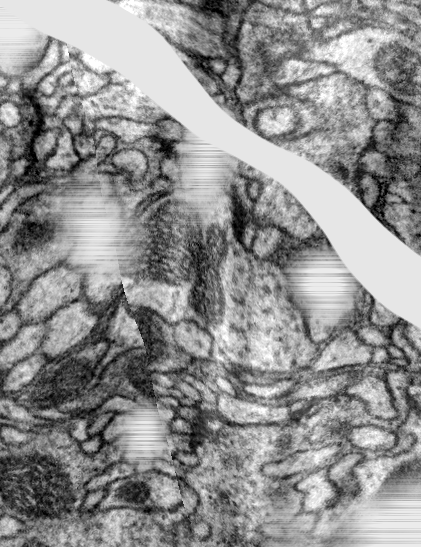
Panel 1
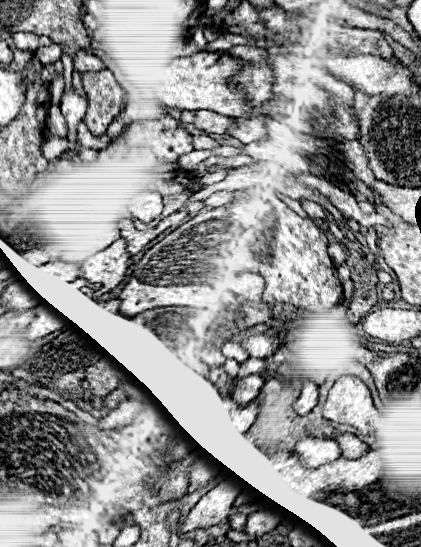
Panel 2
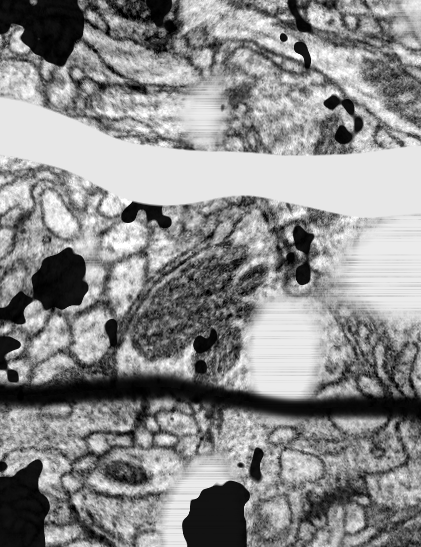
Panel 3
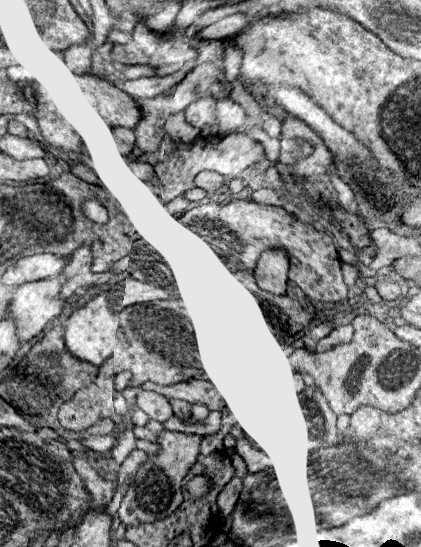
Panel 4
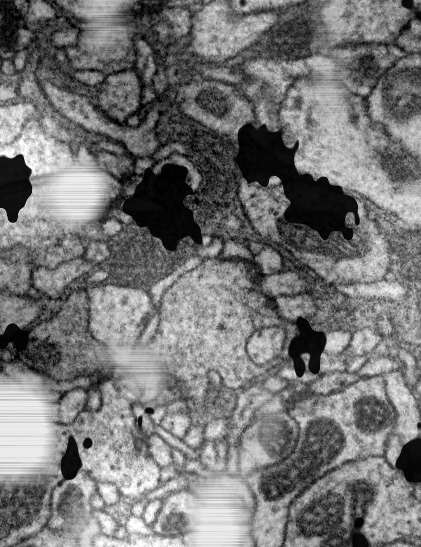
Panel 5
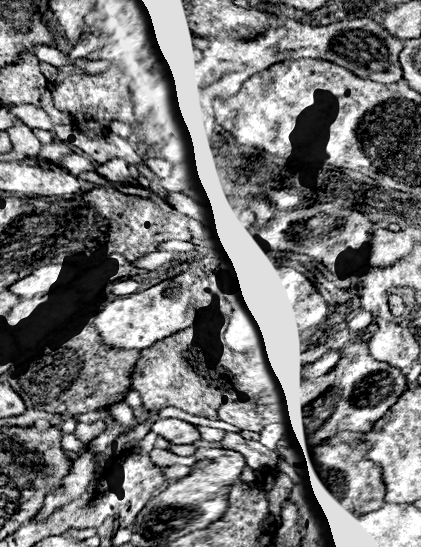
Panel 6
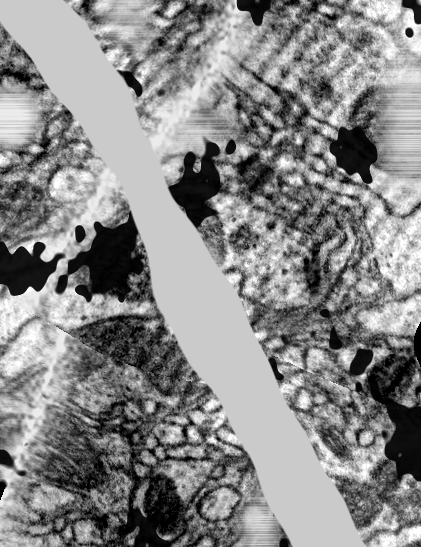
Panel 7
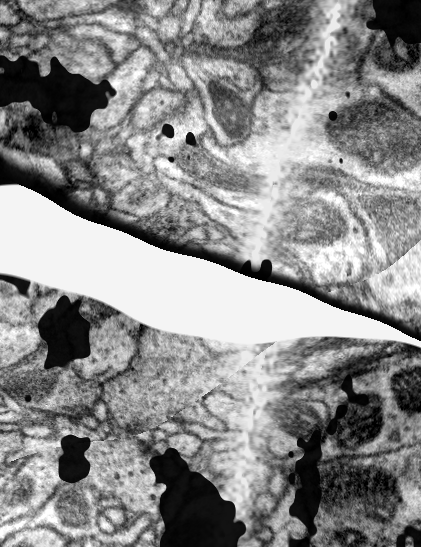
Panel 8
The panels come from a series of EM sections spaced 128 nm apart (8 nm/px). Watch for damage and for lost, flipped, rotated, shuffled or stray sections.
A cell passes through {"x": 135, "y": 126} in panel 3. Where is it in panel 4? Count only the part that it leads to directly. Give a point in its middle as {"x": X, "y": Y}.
{"x": 199, "y": 85}

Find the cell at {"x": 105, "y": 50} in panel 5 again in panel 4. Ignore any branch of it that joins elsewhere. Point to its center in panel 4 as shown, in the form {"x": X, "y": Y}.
{"x": 98, "y": 103}

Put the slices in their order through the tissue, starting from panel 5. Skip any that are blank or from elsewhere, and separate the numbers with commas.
5, 8, 6, 4, 7, 2, 1, 3

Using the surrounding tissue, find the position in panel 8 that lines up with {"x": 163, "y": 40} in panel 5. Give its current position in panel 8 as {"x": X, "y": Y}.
{"x": 151, "y": 45}

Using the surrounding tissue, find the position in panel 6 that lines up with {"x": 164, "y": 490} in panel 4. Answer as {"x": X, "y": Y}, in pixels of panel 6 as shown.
{"x": 175, "y": 508}

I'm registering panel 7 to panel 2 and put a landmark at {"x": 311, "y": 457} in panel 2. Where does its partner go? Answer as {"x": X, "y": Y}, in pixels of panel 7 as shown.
{"x": 366, "y": 456}

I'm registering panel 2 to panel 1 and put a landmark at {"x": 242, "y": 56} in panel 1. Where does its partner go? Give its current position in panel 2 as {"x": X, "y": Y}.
{"x": 214, "y": 91}

